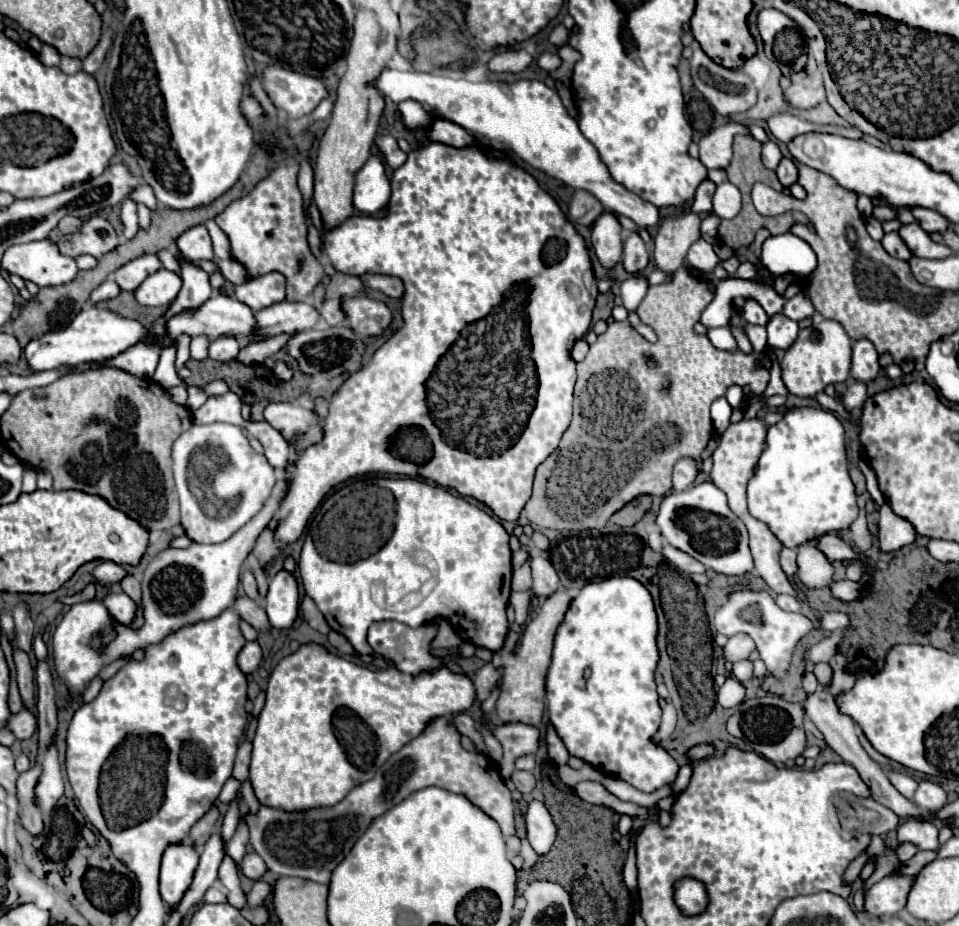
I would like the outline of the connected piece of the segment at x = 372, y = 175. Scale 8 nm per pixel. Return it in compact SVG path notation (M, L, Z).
M373 154L355 174L353 206L363 214L375 214L389 204L389 196L391 184L385 174L385 160Z

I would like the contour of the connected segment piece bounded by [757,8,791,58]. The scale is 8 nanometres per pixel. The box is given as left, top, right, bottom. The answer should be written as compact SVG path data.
M769 8L769 10L761 10L759 12L759 32L761 32L761 38L763 38L764 52L769 58L775 58L773 56L773 40L775 40L775 34L785 30L785 28L791 28L791 18L785 16L783 12L775 10L775 8Z

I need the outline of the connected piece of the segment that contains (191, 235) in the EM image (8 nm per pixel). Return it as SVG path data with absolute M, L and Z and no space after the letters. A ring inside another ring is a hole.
M195 226L187 232L183 232L177 240L177 248L187 258L191 258L193 262L195 260L213 260L215 258L211 238L209 238L209 232L207 232L205 226Z

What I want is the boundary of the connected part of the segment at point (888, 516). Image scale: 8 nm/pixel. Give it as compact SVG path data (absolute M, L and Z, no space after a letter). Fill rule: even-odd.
M885 502L881 508L879 508L879 514L881 514L881 530L879 530L879 546L883 552L893 552L893 550L899 550L907 544L911 544L915 540L915 530L913 526L899 518L891 506Z

